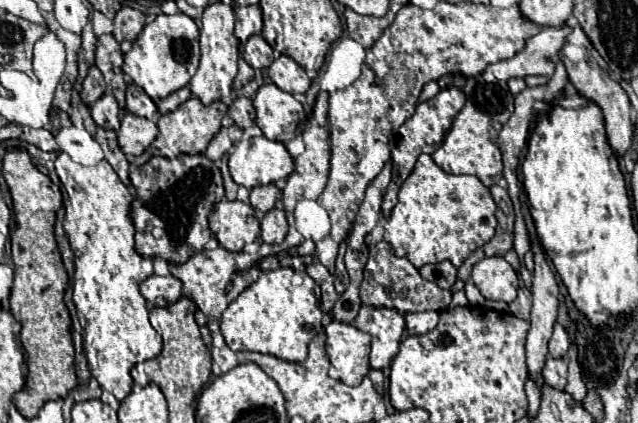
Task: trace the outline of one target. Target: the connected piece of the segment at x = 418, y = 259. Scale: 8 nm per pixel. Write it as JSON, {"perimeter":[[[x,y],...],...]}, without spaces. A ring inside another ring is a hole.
{"perimeter":[[[421,155],[415,163],[415,169],[405,179],[405,183],[399,189],[397,205],[393,207],[391,215],[385,223],[385,235],[383,239],[393,247],[393,253],[397,257],[409,259],[417,269],[421,269],[427,263],[439,263],[439,261],[451,261],[455,267],[461,267],[461,263],[479,247],[483,247],[495,233],[495,201],[489,193],[489,189],[475,177],[475,175],[451,175],[445,173],[441,167],[435,165],[431,155]]]}

